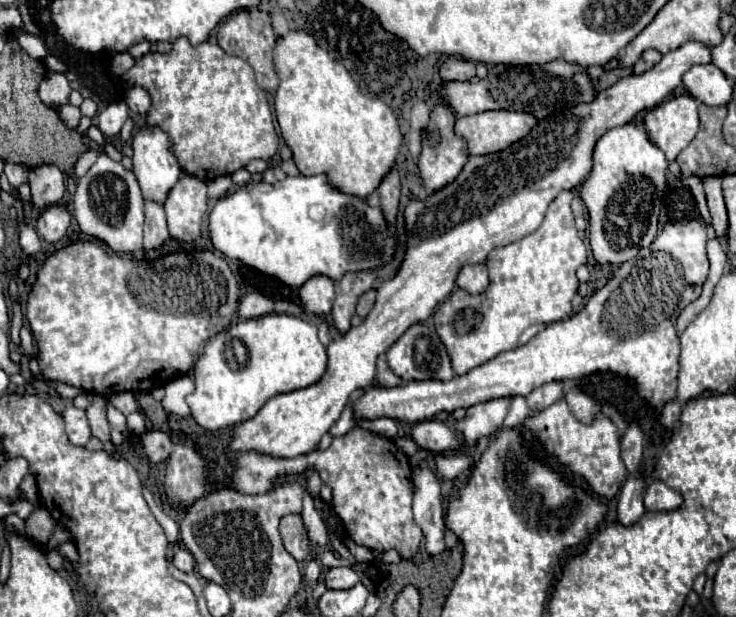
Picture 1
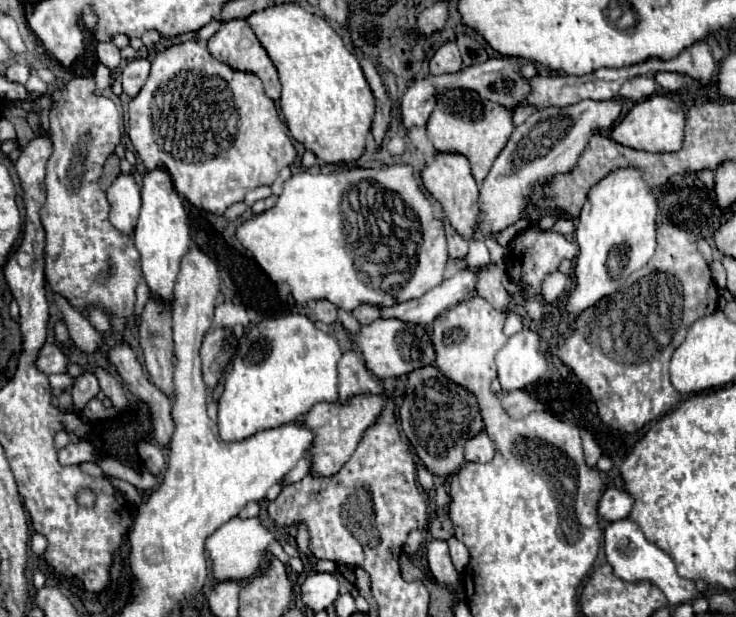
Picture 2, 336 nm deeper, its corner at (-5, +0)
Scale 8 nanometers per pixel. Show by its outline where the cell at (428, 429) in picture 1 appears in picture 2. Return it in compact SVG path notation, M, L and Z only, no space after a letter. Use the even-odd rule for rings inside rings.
M479 433L471 441L467 441L467 445L465 445L465 459L467 461L489 463L493 457L495 457L495 447L493 447L493 441L485 433Z

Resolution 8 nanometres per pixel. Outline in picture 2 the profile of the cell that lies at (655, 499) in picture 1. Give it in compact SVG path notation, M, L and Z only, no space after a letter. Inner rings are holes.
M609 487L599 497L597 513L601 519L611 523L611 521L619 521L619 519L629 517L631 505L633 505L633 499L629 497L627 491L619 491L615 487Z

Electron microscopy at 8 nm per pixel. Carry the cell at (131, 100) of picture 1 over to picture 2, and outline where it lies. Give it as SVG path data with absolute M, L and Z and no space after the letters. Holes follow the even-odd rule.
M143 57L131 59L123 65L121 71L121 83L123 83L123 91L129 97L137 97L137 93L141 91L145 79L149 77L149 61Z

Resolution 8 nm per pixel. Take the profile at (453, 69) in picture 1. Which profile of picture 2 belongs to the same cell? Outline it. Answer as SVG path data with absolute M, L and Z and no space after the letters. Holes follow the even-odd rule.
M445 43L437 49L433 59L429 61L433 75L445 75L445 73L457 73L461 69L461 55L455 43Z

